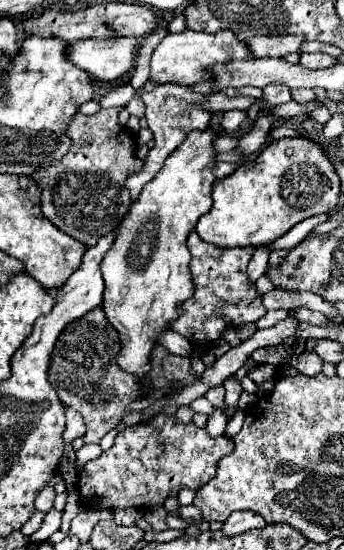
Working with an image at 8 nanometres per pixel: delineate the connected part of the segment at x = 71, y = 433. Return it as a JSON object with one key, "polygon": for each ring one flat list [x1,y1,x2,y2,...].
{"polygon":[[65,410,67,416,67,424,65,424,65,442,71,444,77,436,85,434,85,422,81,418,81,414,77,414,75,410]]}

